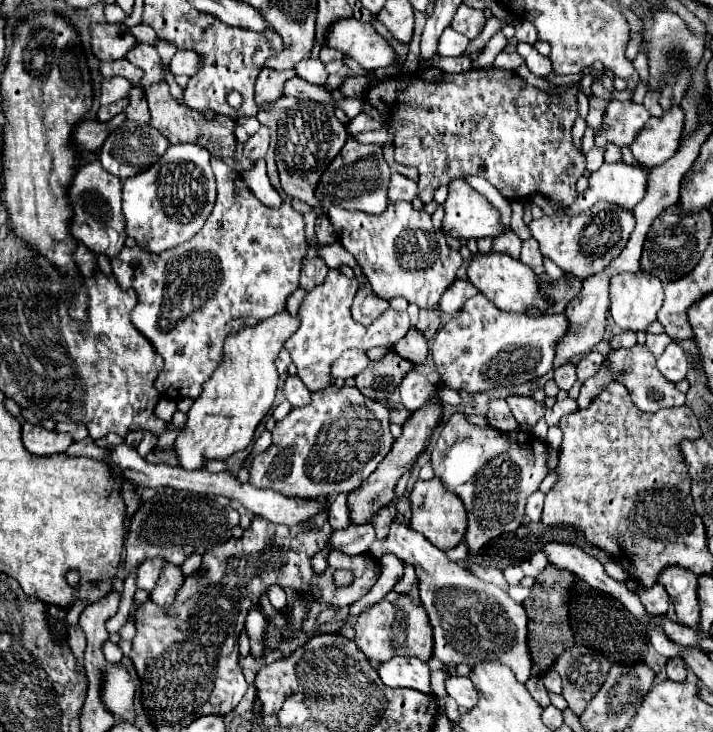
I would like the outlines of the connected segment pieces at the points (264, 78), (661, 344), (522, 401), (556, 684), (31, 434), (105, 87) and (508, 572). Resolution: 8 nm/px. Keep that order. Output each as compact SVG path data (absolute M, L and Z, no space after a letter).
M263 67L259 71L257 83L255 83L255 99L257 99L257 105L263 105L263 103L269 103L269 101L279 99L281 97L281 91L283 91L283 83L289 77L293 77L293 75L295 75L293 69L279 71L279 69Z
M647 333L647 343L645 345L651 349L651 353L655 357L659 357L669 343L671 343L671 339L665 333L663 335L651 335L651 333Z
M511 395L505 399L513 417L521 425L535 425L543 415L545 415L545 403L537 403L533 397L521 397L521 395Z
M549 669L541 679L545 683L547 693L557 693L557 695L561 693L561 677L559 677L559 673L555 669Z
M31 423L23 425L23 445L27 447L29 453L35 453L39 457L65 453L71 443L73 439L69 433L49 431L39 425L31 425Z
M111 77L111 79L103 79L101 81L101 105L109 105L115 103L117 99L127 97L131 89L131 83L125 81L123 77Z
M508 566L503 570L507 582L511 585L519 585L522 578L525 576L519 566Z

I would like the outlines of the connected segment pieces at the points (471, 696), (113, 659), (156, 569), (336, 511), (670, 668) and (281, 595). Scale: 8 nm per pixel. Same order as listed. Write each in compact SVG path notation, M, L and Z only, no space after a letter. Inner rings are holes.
M451 677L445 681L445 687L447 687L447 693L457 701L459 707L463 709L473 709L479 701L479 693L475 689L475 685L471 683L469 677Z
M105 641L105 643L103 643L103 655L105 655L105 659L107 659L109 663L117 663L117 661L123 659L123 651L119 649L119 645L115 645L115 643L111 643L111 641Z
M155 557L155 559L147 559L141 563L141 567L137 569L137 587L151 591L159 579L159 573L163 569L167 561L163 561L163 557Z
M341 493L335 497L335 501L329 507L329 523L333 529L345 529L349 525L353 525L351 517L349 517L349 507L347 507L347 493Z
M671 659L667 663L667 677L671 681L685 681L687 679L687 667L681 659Z
M273 585L271 589L269 589L269 593L267 593L267 597L269 597L269 601L271 601L271 605L277 609L277 611L283 611L285 607L287 607L287 595L285 595L285 591L281 589L281 587L277 587L277 585Z

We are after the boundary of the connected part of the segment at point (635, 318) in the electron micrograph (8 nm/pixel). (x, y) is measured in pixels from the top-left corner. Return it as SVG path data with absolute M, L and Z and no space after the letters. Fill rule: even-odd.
M637 271L637 273L623 273L617 275L611 281L609 287L609 313L613 317L613 321L623 329L623 331L647 331L647 327L657 319L657 313L661 309L663 303L663 283L657 277L651 277L645 271Z

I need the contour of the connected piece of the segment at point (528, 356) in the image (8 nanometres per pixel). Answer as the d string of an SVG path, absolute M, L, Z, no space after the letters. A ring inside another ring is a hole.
M483 293L467 299L463 309L443 323L433 339L431 351L441 383L469 393L519 385L545 375L553 367L555 345L571 329L565 315L527 317L525 313L503 313Z

